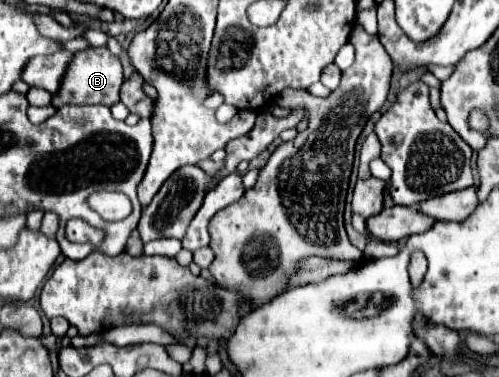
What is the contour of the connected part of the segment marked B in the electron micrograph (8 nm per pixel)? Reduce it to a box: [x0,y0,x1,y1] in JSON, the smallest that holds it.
[52,48,124,108]

